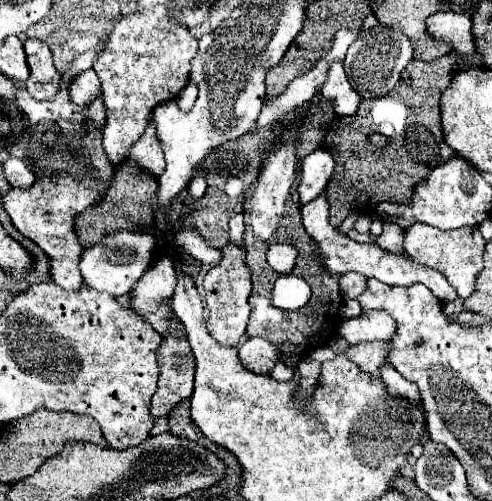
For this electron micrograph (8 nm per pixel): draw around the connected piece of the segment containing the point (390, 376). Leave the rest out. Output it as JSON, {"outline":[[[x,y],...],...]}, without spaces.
{"outline":[[[385,365],[385,367],[381,369],[381,373],[383,373],[383,381],[385,381],[385,385],[387,385],[387,391],[389,391],[391,395],[403,397],[405,401],[411,401],[411,403],[415,403],[415,405],[421,407],[419,389],[417,389],[415,383],[407,381],[407,379],[405,379],[403,375],[399,375],[391,365]]]}

